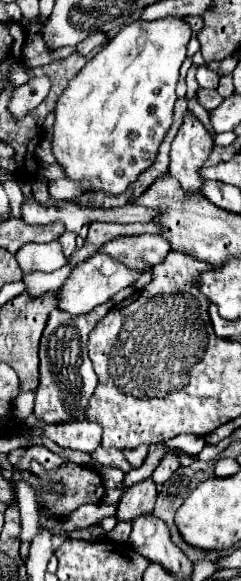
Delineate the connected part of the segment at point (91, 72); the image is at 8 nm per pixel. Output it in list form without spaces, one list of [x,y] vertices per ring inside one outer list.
[[[166,16],[164,20],[134,20],[122,28],[68,84],[56,104],[52,150],[58,164],[64,166],[66,178],[80,180],[86,190],[120,194],[156,160],[158,146],[172,124],[172,108],[176,102],[178,70],[186,58],[186,46],[192,28],[184,16]]]

